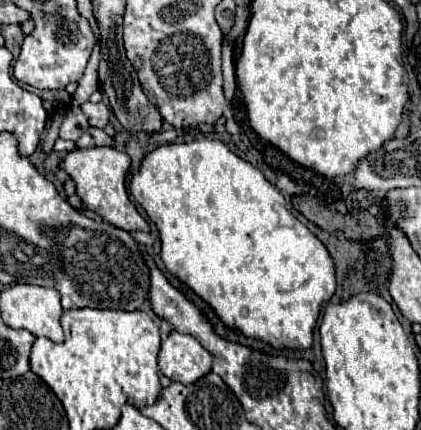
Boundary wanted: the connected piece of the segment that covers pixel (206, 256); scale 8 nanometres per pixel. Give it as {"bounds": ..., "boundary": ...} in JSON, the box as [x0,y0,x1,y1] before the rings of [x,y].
{"bounds":[131,139,337,349],"boundary":[[[199,139],[193,143],[173,143],[167,147],[159,147],[145,155],[139,173],[131,179],[131,195],[135,201],[145,209],[149,219],[157,225],[159,237],[161,237],[161,259],[169,273],[173,273],[181,283],[185,283],[195,295],[199,295],[209,307],[213,307],[215,315],[221,319],[225,327],[235,327],[247,337],[255,337],[263,343],[269,343],[273,349],[311,349],[313,347],[313,329],[317,325],[321,305],[323,301],[329,301],[335,295],[337,289],[337,277],[335,277],[335,261],[325,249],[325,245],[299,221],[285,209],[285,197],[283,193],[273,187],[265,175],[255,169],[251,163],[239,159],[235,153],[231,153],[221,141],[217,139]]]}

